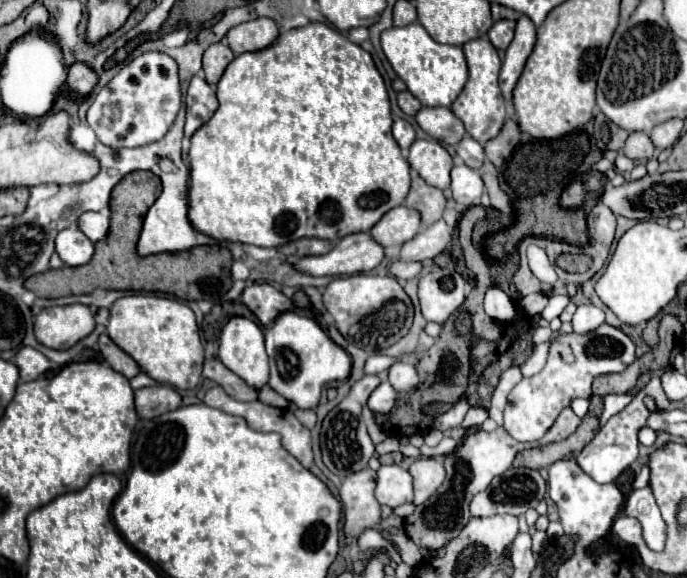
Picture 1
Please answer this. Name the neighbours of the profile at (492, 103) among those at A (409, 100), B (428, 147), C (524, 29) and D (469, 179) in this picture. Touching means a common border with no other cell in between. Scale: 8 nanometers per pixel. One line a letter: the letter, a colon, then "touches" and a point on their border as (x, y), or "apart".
A: apart
B: apart
C: touches (499, 85)
D: apart

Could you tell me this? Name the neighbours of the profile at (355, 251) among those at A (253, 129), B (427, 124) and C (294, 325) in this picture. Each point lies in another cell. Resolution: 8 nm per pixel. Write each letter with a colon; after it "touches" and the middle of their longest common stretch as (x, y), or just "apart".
A: touches (350, 234)
B: apart
C: apart

